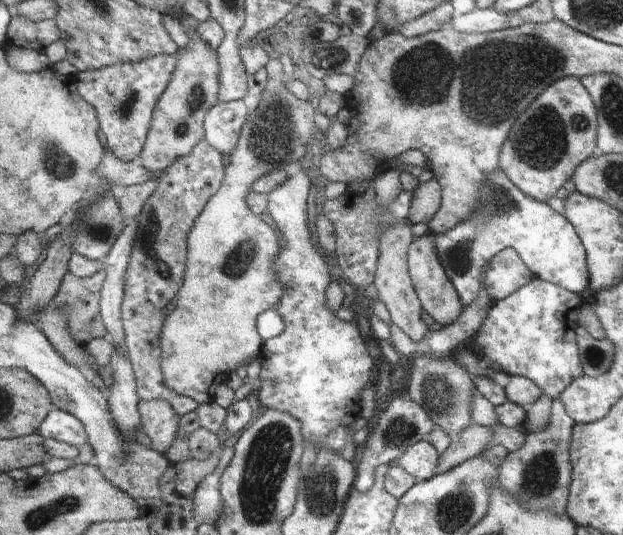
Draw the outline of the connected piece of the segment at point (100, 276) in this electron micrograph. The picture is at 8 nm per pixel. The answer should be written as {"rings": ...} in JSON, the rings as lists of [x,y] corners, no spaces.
{"rings":[[[102,268],[96,274],[86,278],[78,278],[68,272],[64,275],[58,288],[56,296],[53,298],[53,304],[62,310],[68,318],[70,332],[74,340],[82,345],[88,344],[92,339],[106,338],[108,329],[105,327],[104,318],[101,316],[101,290],[105,279],[108,278],[105,270]]]}

